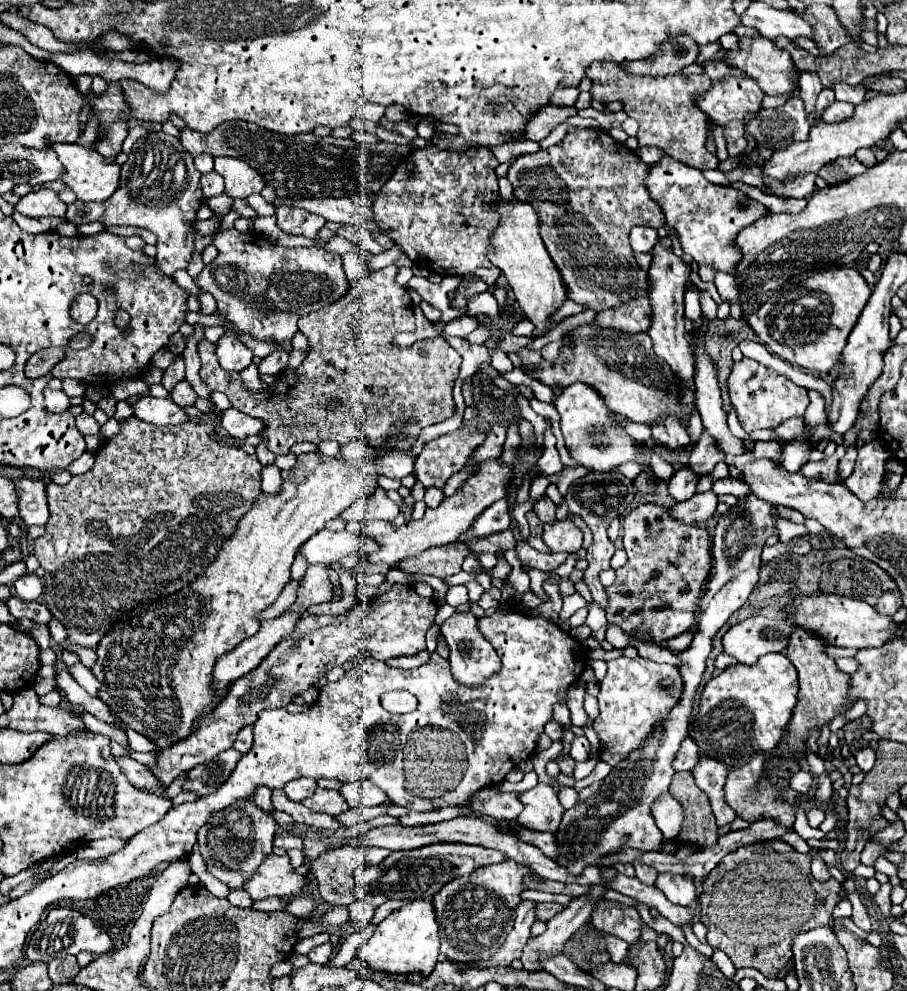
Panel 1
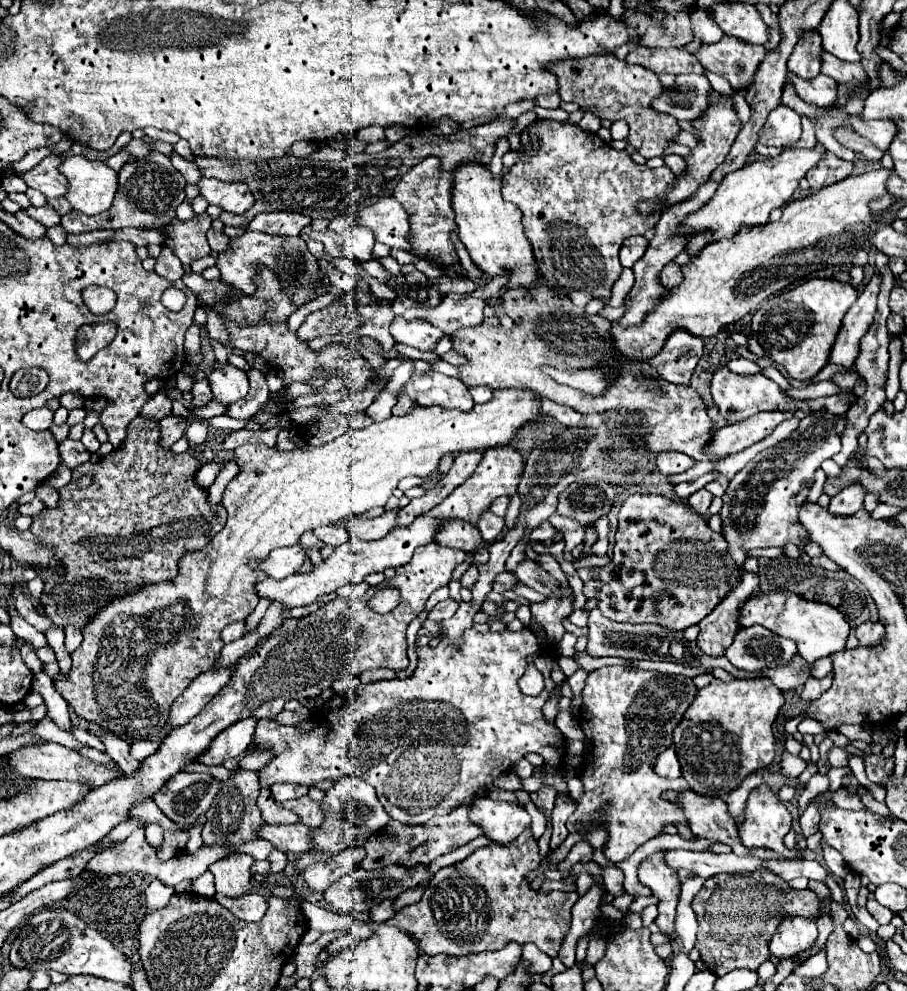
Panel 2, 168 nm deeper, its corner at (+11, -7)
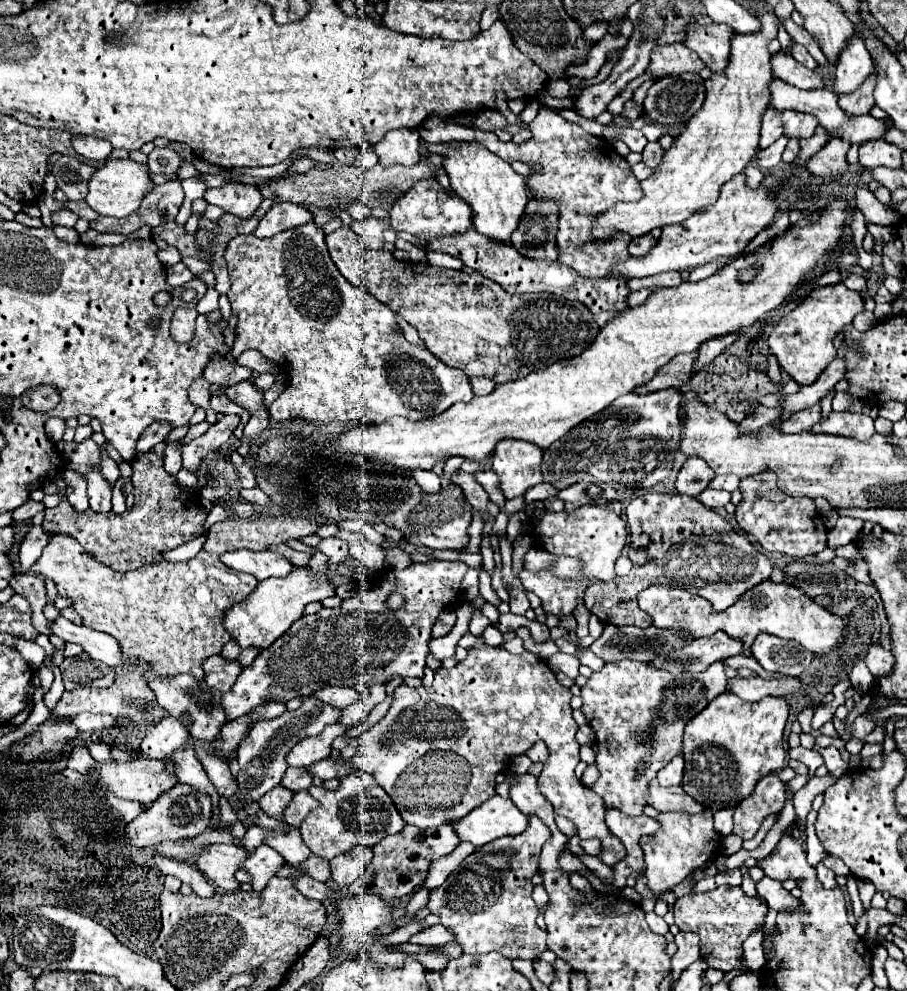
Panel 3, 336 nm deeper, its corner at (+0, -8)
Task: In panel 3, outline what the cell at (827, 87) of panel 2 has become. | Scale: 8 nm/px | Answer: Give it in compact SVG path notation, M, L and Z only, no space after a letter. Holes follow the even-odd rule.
M775 52L771 56L771 70L775 78L781 78L787 84L793 84L803 90L815 90L815 88L825 88L825 82L809 68L803 68L795 58L783 52Z

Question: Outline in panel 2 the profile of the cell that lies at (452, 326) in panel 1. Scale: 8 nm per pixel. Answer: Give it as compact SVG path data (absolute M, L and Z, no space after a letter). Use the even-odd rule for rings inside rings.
M490 279L486 285L478 287L474 293L468 295L458 295L458 293L448 293L440 305L436 307L413 307L406 310L403 317L407 321L414 319L425 319L438 327L446 335L454 335L458 329L464 327L476 327L482 323L484 315L484 299L488 297L498 297L500 289L506 287L506 279Z

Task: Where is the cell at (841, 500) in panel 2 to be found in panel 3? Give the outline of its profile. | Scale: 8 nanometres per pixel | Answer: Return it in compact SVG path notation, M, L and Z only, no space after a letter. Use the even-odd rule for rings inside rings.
M839 518L837 520L837 526L831 530L829 538L827 538L827 548L835 550L839 546L845 546L849 542L855 540L855 536L859 534L859 530L863 528L863 522L861 520L855 520L855 518Z

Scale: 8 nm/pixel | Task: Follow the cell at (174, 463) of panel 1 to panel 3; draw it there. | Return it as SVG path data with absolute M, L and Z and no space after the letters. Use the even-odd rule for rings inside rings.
M157 444L147 454L137 454L131 460L133 466L133 488L135 488L135 504L131 510L123 514L97 514L97 512L75 512L65 496L65 488L59 490L59 506L45 510L43 528L51 534L63 532L75 536L79 544L91 552L97 560L107 564L117 572L135 570L143 564L161 562L161 552L177 548L181 544L191 542L193 538L205 532L203 524L207 514L199 512L199 496L175 484L175 478L169 476L163 468L163 450L165 444Z

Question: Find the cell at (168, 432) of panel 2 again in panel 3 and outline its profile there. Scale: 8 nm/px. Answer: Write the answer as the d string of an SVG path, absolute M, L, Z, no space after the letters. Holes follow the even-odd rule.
M171 442L165 448L165 454L163 454L165 472L171 476L177 476L177 472L181 470L181 448L183 448L181 442Z

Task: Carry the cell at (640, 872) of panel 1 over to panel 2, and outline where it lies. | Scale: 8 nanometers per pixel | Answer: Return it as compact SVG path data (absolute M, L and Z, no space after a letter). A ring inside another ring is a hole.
M622 665L600 667L588 673L586 687L582 689L582 707L580 707L580 727L586 733L586 753L588 753L586 765L580 775L580 781L584 783L584 795L578 801L574 815L568 819L568 829L570 833L580 831L580 827L584 827L588 819L604 821L610 833L604 851L608 861L620 863L628 859L638 845L660 835L666 825L688 825L684 811L660 797L664 789L688 787L688 783L684 783L684 779L670 781L658 777L652 771L652 763L656 763L656 757L672 745L672 731L682 721L682 715L694 701L694 695L696 695L696 685L692 683L692 679L684 675L642 671L642 669L632 669Z

